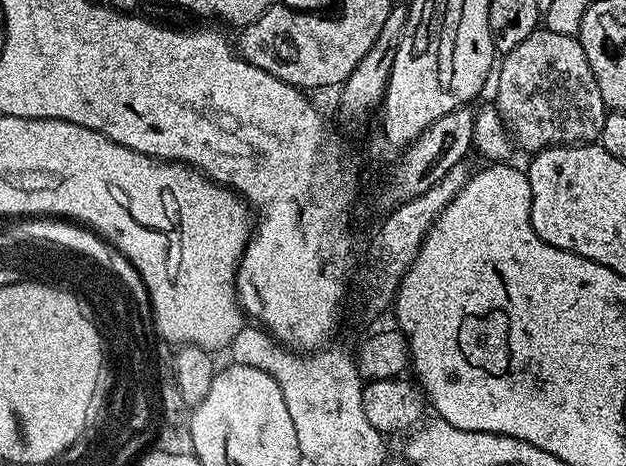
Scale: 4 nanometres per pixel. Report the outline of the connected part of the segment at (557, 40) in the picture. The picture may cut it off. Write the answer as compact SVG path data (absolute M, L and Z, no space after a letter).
M537 29L526 37L526 41L522 41L522 45L518 45L518 49L510 49L501 59L504 60L498 63L500 76L496 79L494 106L519 150L521 147L527 153L535 153L545 147L595 143L599 140L606 108L602 93L598 93L598 81L590 69L590 61L586 61L586 53L577 36Z

